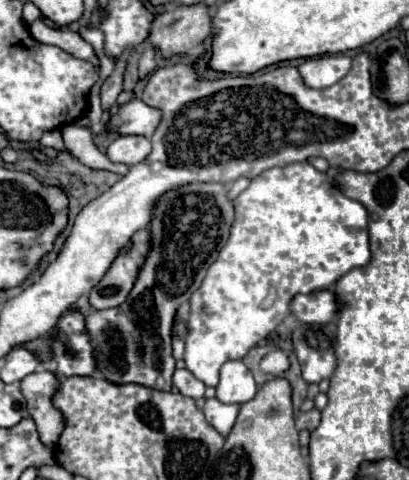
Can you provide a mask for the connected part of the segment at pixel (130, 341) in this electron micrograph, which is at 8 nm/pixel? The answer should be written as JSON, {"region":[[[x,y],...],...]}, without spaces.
{"region":[[[186,184],[184,188],[176,188],[160,198],[156,204],[156,216],[152,218],[148,230],[152,232],[152,252],[140,268],[140,276],[126,300],[126,304],[108,310],[92,310],[86,316],[86,334],[90,336],[90,344],[94,348],[92,356],[96,360],[98,374],[112,384],[142,384],[156,390],[172,388],[174,374],[174,356],[172,356],[172,326],[174,318],[182,304],[186,304],[202,284],[210,264],[216,260],[220,248],[228,240],[228,228],[234,220],[232,202],[226,196],[224,184]]]}

